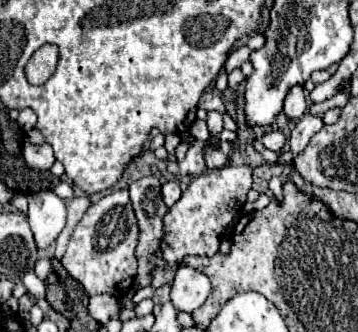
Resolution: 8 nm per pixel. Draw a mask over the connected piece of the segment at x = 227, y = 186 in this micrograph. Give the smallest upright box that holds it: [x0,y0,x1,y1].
[163,168,251,266]

